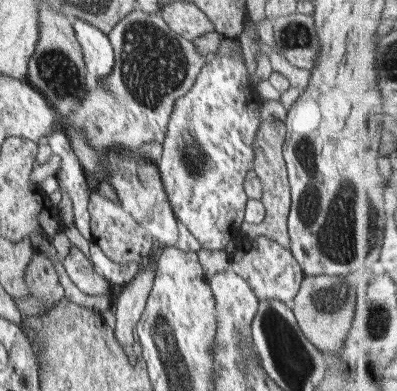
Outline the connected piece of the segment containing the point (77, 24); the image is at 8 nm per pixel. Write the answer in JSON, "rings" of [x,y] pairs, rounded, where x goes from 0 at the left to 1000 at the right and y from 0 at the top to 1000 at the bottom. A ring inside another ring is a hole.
{"rings":[[[179,46],[186,82],[207,120],[219,189],[229,210],[259,207],[287,169],[287,130],[275,92],[214,51]]]}

